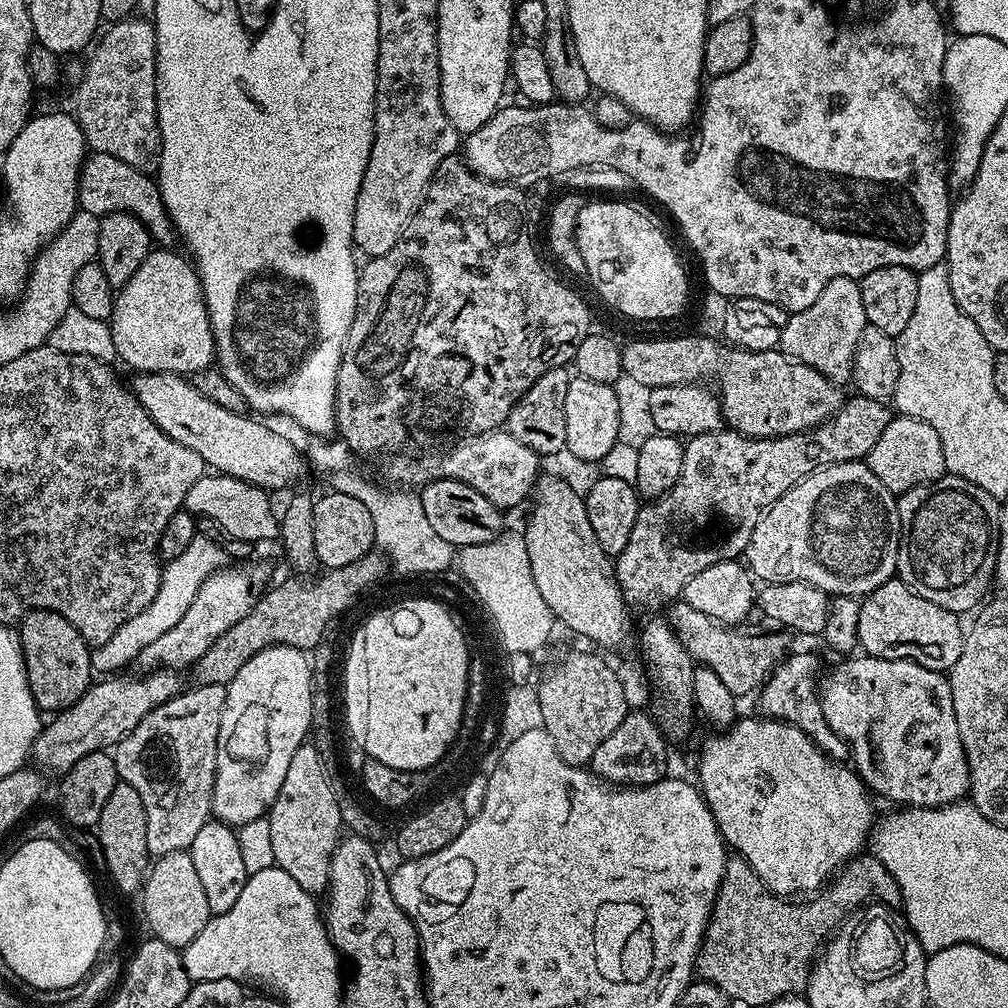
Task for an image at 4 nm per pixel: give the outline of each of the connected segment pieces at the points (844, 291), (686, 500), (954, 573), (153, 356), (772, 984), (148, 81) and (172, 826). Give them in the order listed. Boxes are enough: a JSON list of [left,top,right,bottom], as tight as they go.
[[779,277,869,385],[615,439,778,600],[896,474,1000,614],[110,250,216,374],[695,854,900,1006],[74,19,160,174],[114,684,228,858]]

